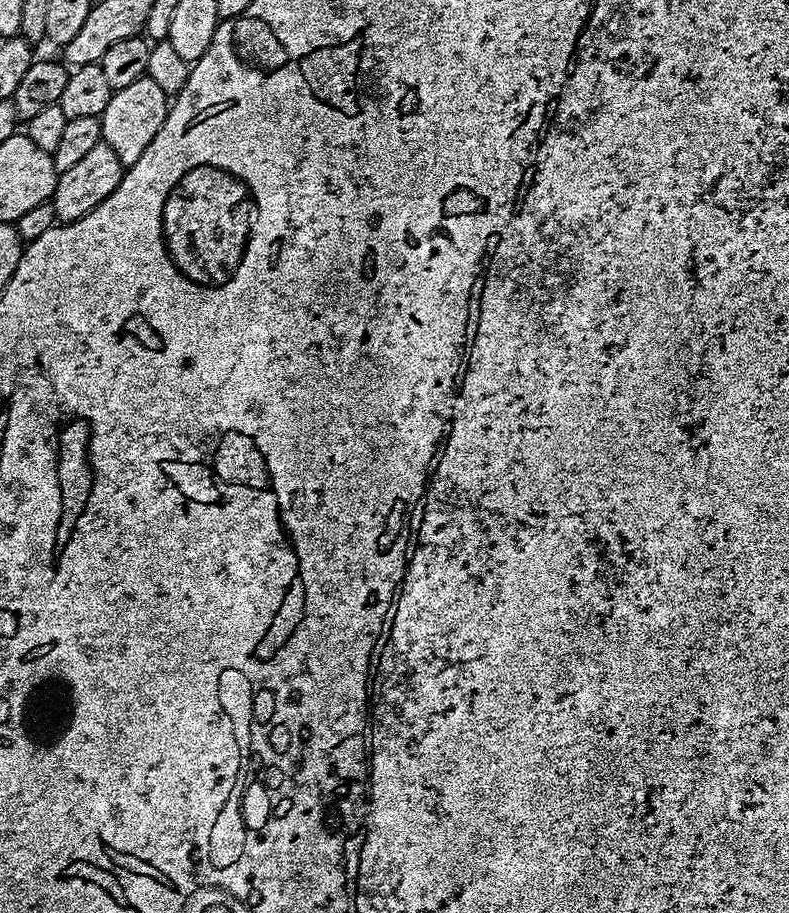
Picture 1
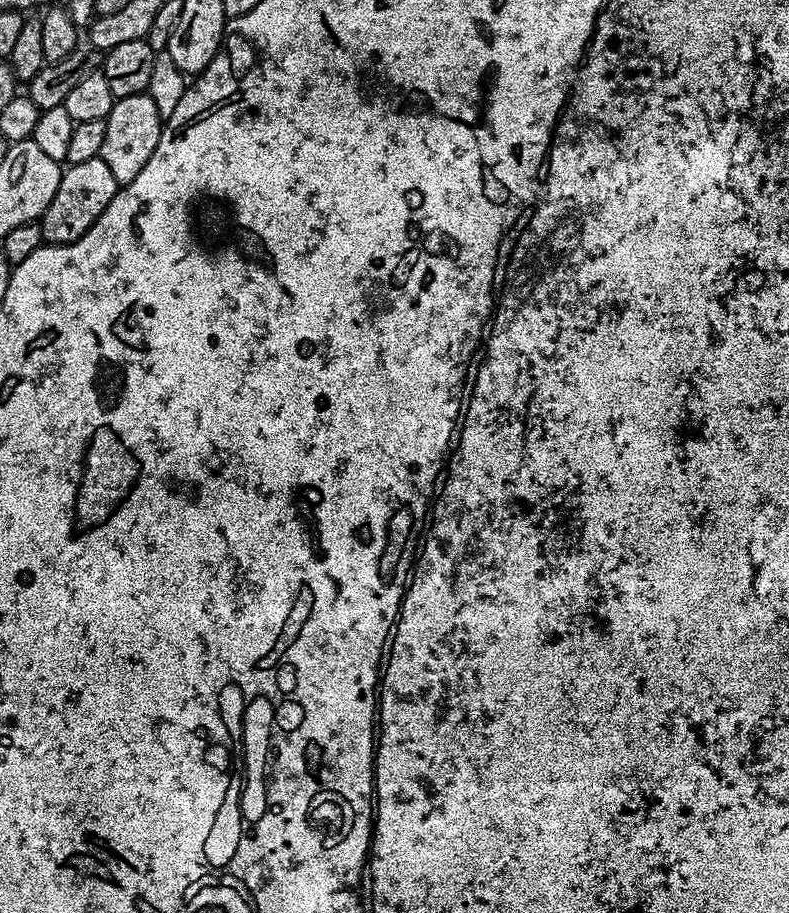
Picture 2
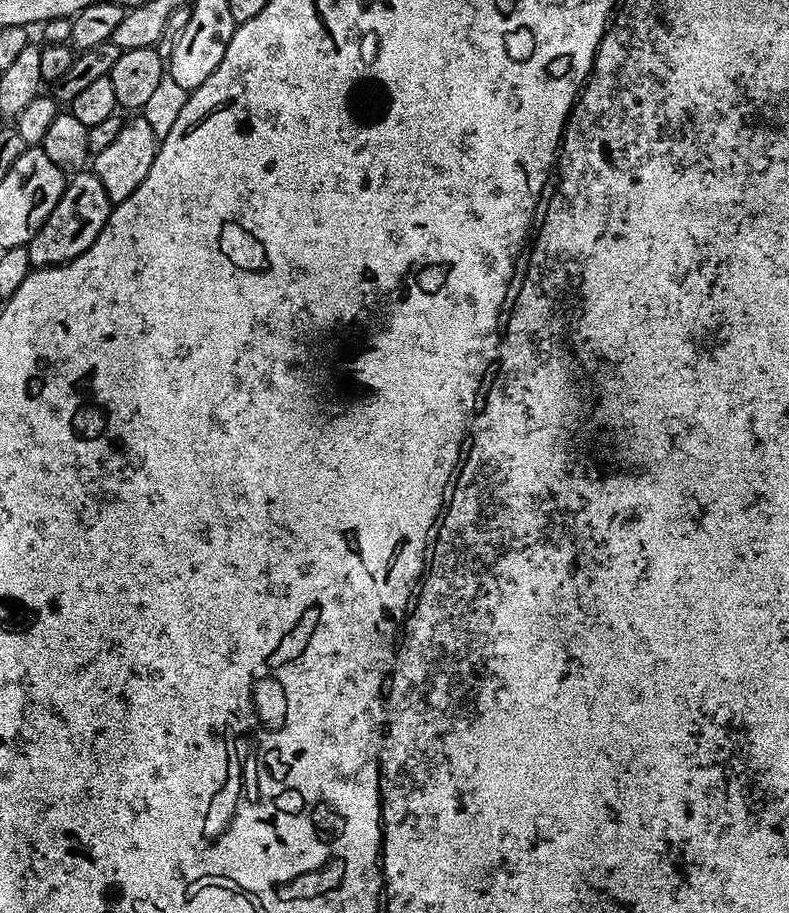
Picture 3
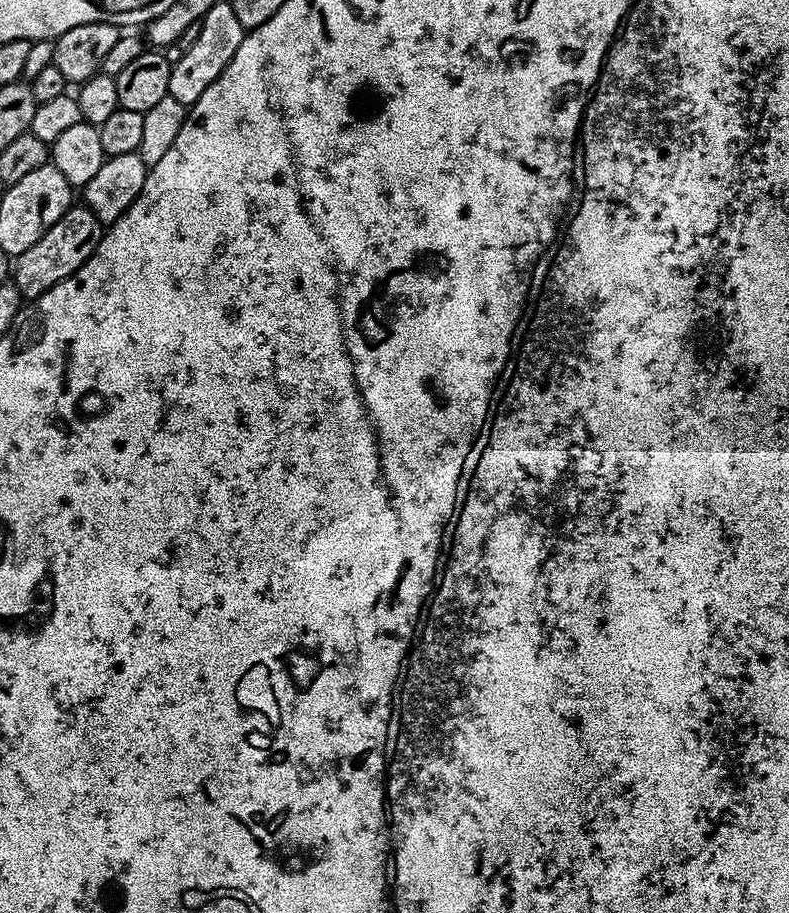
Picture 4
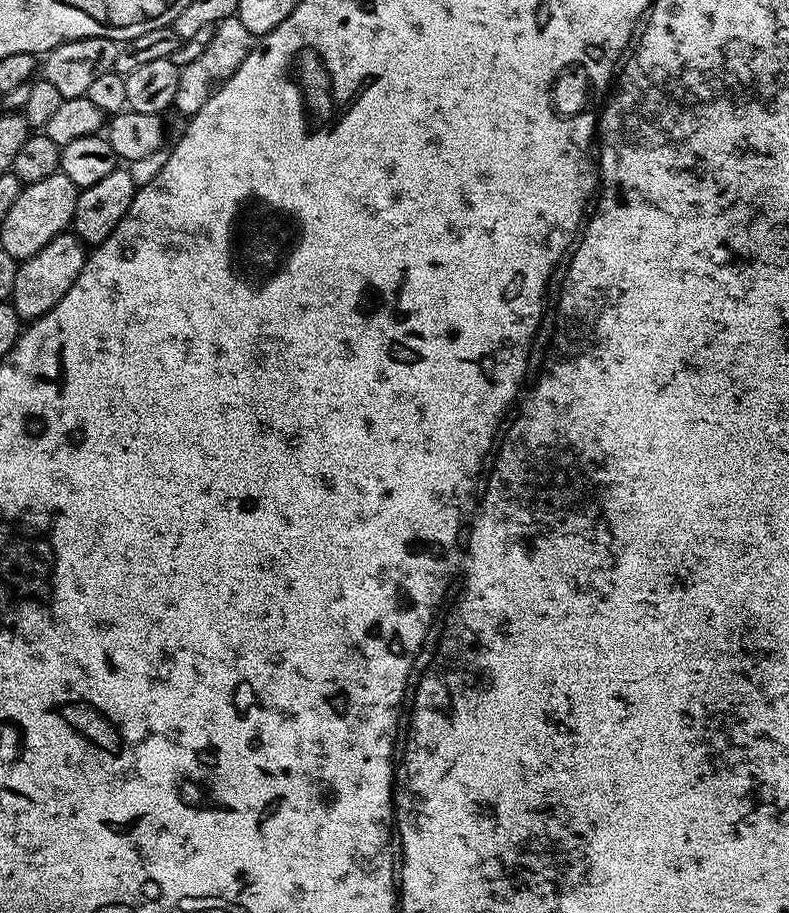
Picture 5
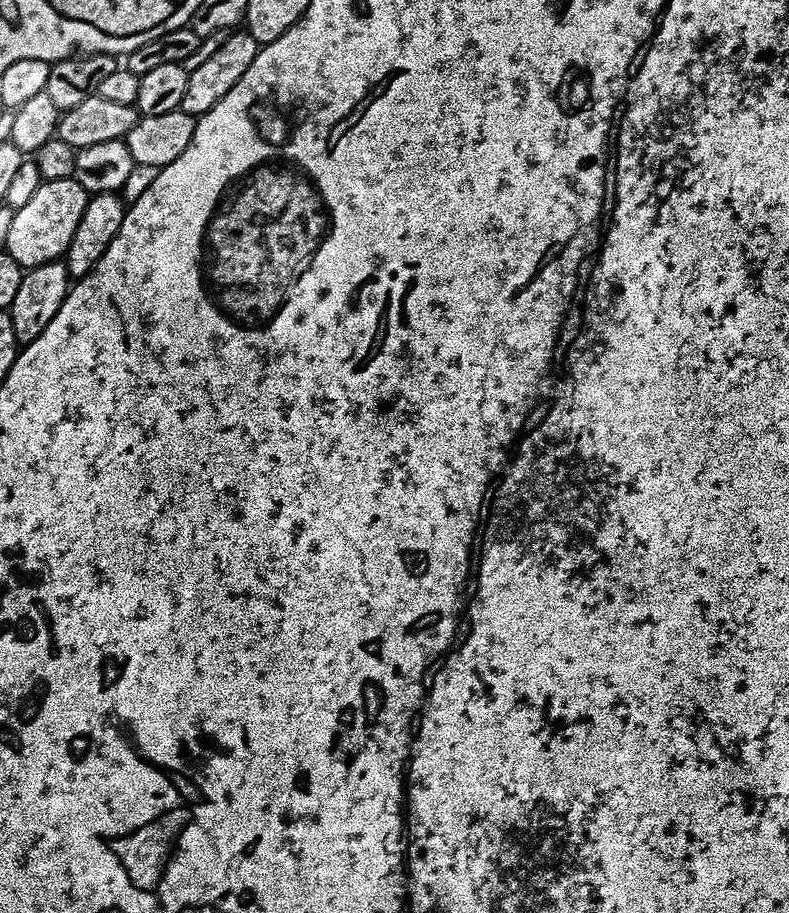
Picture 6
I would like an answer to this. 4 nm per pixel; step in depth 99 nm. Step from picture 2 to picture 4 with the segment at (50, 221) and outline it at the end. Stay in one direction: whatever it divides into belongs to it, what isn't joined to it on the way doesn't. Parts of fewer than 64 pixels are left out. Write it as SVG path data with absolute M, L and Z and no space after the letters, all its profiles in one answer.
M80 202L73 203L66 214L62 214L62 218L58 218L58 222L54 222L54 226L50 226L50 230L46 230L46 234L42 234L34 246L30 246L30 250L15 257L14 283L21 297L25 301L34 302L46 294L46 290L70 278L70 274L78 271L92 257L105 231L105 225L87 206Z

